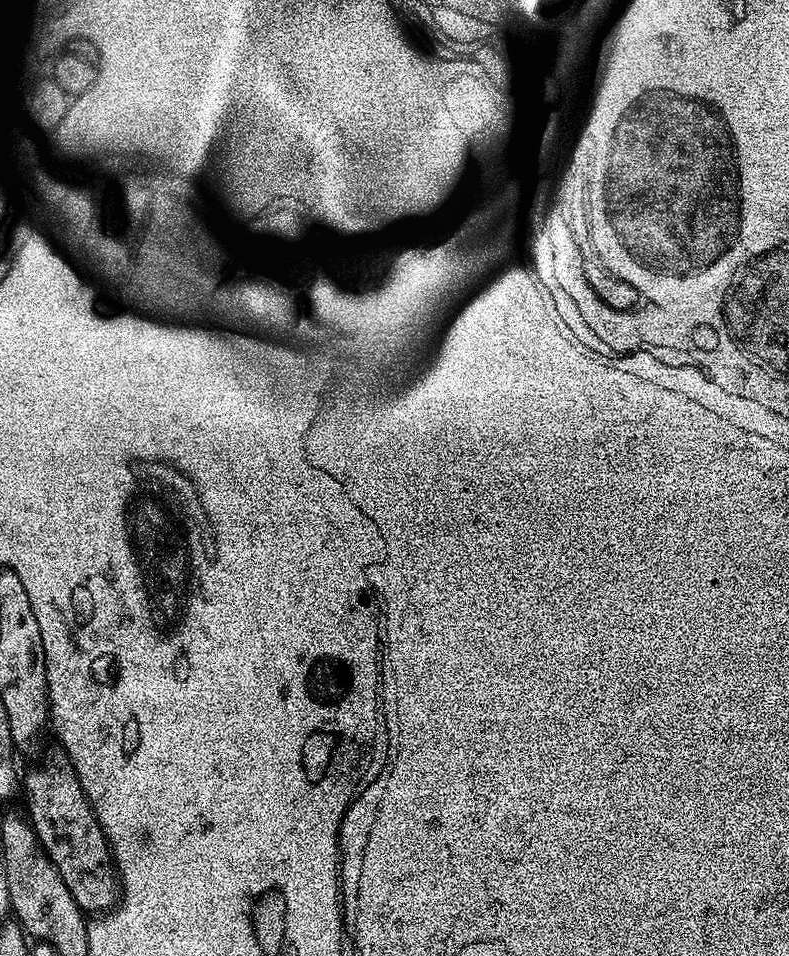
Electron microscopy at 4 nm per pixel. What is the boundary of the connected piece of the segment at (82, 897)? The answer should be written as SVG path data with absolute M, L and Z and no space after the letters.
M59 754L49 764L36 768L22 780L22 796L28 799L26 815L44 847L44 853L58 870L66 890L86 914L104 914L116 907L121 895L120 878L112 850L102 826L82 790L67 755Z

